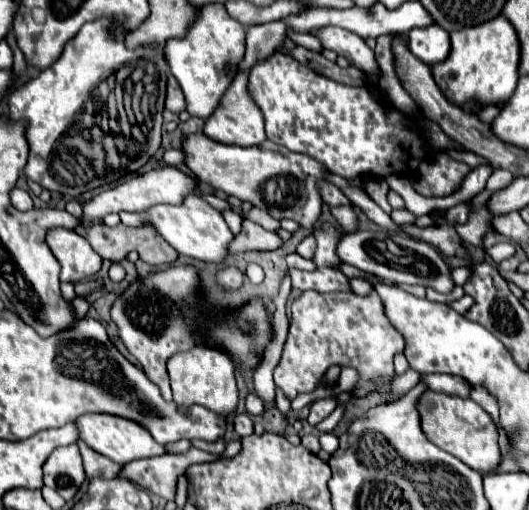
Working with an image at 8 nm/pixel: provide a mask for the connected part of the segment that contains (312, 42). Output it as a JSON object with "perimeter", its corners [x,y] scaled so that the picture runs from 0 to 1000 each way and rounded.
{"perimeter":[[[548,59],[544,75],[548,75],[560,90],[575,90],[575,94],[582,94],[582,98],[597,98],[597,102],[605,98],[601,78],[597,78],[594,71],[586,71],[586,67],[567,67],[567,63],[552,63],[552,59]]]}

